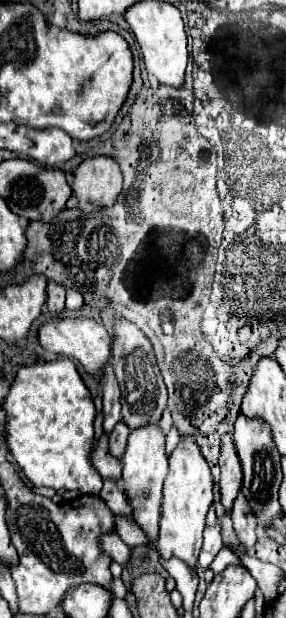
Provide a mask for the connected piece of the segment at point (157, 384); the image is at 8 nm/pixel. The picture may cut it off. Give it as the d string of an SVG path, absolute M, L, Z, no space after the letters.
M115 317L113 325L115 337L111 345L111 363L115 369L115 375L119 379L121 387L121 405L123 405L123 419L131 429L137 429L145 423L153 423L161 419L161 413L167 405L167 387L163 383L161 371L155 361L155 351L151 341L145 337L145 333L135 327L131 321Z

